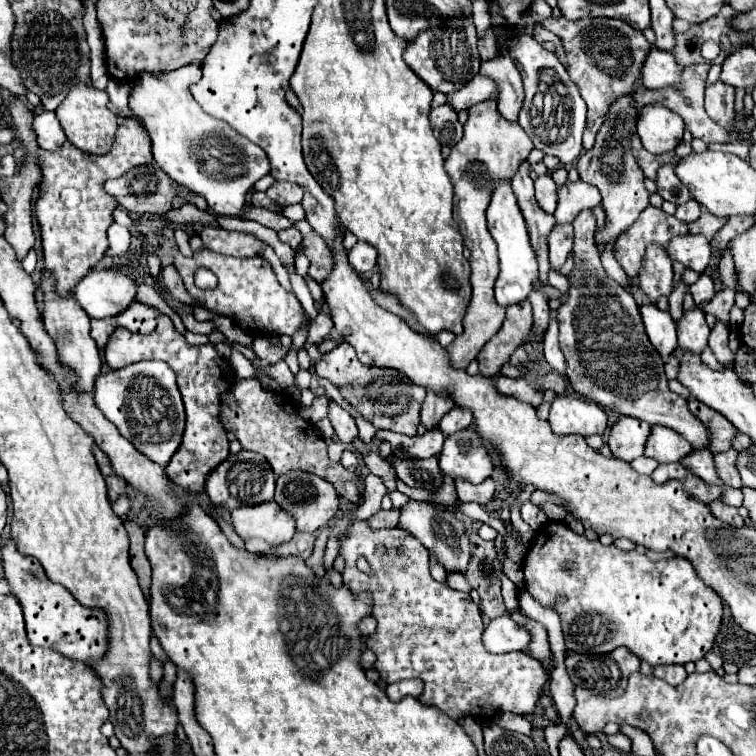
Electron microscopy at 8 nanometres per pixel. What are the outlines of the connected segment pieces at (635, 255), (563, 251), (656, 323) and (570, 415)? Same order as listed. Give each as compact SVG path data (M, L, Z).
M646 207L636 223L616 241L614 257L628 277L636 277L644 259L644 251L650 243L666 247L672 237L686 235L688 225L674 215L666 215L662 209Z
M554 225L554 229L548 235L548 247L550 247L550 265L558 269L564 265L566 257L572 249L572 225Z
M654 303L640 305L640 313L652 345L662 355L662 359L668 359L676 349L676 323L672 321L670 313L660 311Z
M556 397L550 407L548 423L556 435L602 435L608 427L608 415L604 409L582 397Z

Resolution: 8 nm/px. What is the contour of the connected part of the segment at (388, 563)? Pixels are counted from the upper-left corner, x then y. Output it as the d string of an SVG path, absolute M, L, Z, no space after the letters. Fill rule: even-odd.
M354 521L342 535L340 553L346 559L346 569L342 573L344 585L350 587L356 595L368 591L374 597L372 615L378 619L378 629L366 639L366 647L376 651L378 659L374 667L386 683L420 677L424 681L424 693L420 701L424 705L434 705L442 709L452 719L458 719L460 715L472 715L484 723L490 723L498 713L504 711L512 711L518 715L534 711L540 691L548 679L548 673L544 671L540 661L536 661L528 653L488 653L482 645L484 623L478 605L470 599L470 595L448 589L444 583L432 579L428 567L428 551L416 539L410 539L402 529L372 531L366 521ZM358 557L366 557L366 561L374 569L372 577L358 571Z

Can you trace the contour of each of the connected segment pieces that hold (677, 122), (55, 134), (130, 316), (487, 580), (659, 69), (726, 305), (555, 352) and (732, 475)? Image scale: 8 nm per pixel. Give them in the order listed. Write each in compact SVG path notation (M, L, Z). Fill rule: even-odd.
M650 103L638 111L636 131L642 139L642 145L650 153L666 153L676 149L676 145L682 141L684 121L668 107Z
M50 111L36 115L32 121L32 129L36 133L36 143L40 149L58 151L58 147L62 147L62 143L66 141L56 115Z
M134 301L132 307L126 309L126 313L116 317L116 323L126 327L126 329L130 329L130 331L134 331L134 333L148 335L150 331L156 329L158 317L160 317L160 311L156 307L150 307L150 305Z
M466 531L470 539L470 563L466 567L464 577L472 585L472 589L480 595L480 609L488 619L496 619L506 615L506 607L500 595L500 563L492 541L484 541L478 531Z
M652 47L642 67L642 85L646 89L662 89L668 85L676 87L680 83L680 73L682 67L678 67L670 51Z
M722 287L722 291L716 293L716 295L712 297L710 303L704 303L702 309L704 309L704 313L714 315L718 321L730 325L730 317L728 317L728 313L730 313L730 303L732 303L732 301L734 301L734 289L726 289L726 287Z
M556 311L550 313L550 327L546 331L546 341L544 341L544 359L546 363L558 373L564 375L566 373L566 361L564 355L560 351L560 343L558 343L558 325L556 325Z
M728 449L728 451L724 451L724 453L716 453L716 455L714 455L714 465L716 465L718 477L722 479L724 485L734 487L734 489L742 489L744 483L742 483L740 475L738 475L738 469L736 469L736 465L734 465L736 455L738 455L738 453L736 453L734 449Z

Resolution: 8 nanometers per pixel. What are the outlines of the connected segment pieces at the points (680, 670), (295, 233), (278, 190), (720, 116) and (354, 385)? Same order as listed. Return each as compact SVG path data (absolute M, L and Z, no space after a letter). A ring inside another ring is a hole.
M656 665L654 675L658 679L664 679L670 685L680 685L688 677L688 673L682 665Z
M288 227L288 229L278 231L278 237L282 243L288 243L292 249L296 249L302 243L302 233L296 227Z
M276 181L276 183L266 191L266 195L268 195L274 203L278 203L278 205L282 205L282 207L300 203L300 201L302 201L302 193L304 193L304 191L302 191L300 185L282 183L282 181Z
M722 81L706 89L706 111L710 119L730 131L734 121L734 87L726 87Z
M340 343L336 349L322 355L322 359L316 363L316 375L346 391L346 401L356 407L364 415L364 419L374 423L374 427L390 429L404 435L416 435L416 427L420 423L420 405L426 397L426 389L408 383L408 377L400 371L362 365L356 357L354 347L350 347L348 343Z

